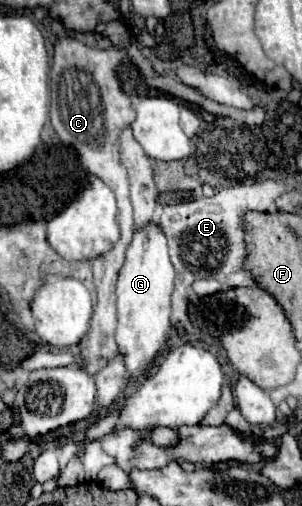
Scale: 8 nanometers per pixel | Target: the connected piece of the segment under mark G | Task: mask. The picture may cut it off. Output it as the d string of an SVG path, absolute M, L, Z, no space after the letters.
M156 222L134 230L134 238L126 248L126 260L118 272L116 306L118 306L118 350L124 354L126 370L138 378L152 366L158 352L166 346L170 334L170 298L174 290L174 266L168 258L166 236Z

